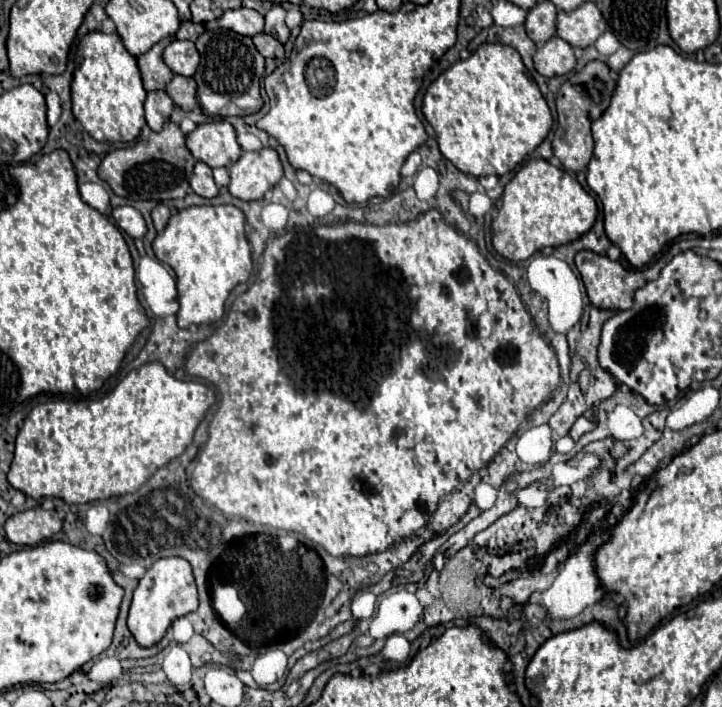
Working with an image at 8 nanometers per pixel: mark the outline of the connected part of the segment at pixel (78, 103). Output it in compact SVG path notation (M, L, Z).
M92 31L86 33L76 47L74 53L74 79L72 79L72 109L74 117L82 123L82 127L94 137L96 141L110 141L110 143L130 143L140 135L144 121L144 99L146 99L146 89L142 87L140 71L136 65L136 57L132 57L120 35L118 33L102 33L102 31Z

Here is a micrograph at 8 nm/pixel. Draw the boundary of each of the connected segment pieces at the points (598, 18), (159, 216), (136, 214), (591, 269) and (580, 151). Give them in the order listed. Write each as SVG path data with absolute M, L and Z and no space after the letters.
M585 2L574 11L560 11L556 29L558 35L572 47L588 47L607 30L606 20L593 2Z
M158 203L158 205L152 209L152 221L154 221L154 227L156 227L156 231L158 231L158 233L166 227L168 217L170 217L170 211L168 211L168 207L166 207L166 205Z
M116 207L112 211L112 217L114 221L118 223L118 227L122 231L126 231L130 237L138 239L146 233L146 223L144 223L144 217L140 215L140 211L136 211L134 207Z
M580 251L574 261L576 261L576 267L580 271L582 283L586 287L588 299L596 309L616 309L616 311L630 309L632 301L634 301L634 291L646 283L642 271L626 269L622 263L610 261L606 255L598 255L592 251Z
M592 61L586 63L582 71L574 73L562 87L556 97L556 111L558 111L558 127L552 139L554 157L564 165L568 171L584 171L594 149L594 141L590 135L590 125L594 119L602 115L602 111L610 105L610 97L614 93L616 81L610 75L610 69L600 63Z

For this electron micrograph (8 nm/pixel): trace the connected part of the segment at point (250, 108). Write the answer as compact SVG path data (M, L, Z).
M206 29L196 41L196 49L200 53L200 67L194 75L198 93L218 93L226 97L226 117L242 117L262 109L260 77L264 73L264 57L256 51L250 37L238 35L228 29Z

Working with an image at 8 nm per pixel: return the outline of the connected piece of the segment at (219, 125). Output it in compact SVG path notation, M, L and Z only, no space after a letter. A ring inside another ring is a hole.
M224 119L198 125L192 133L186 135L186 147L190 149L194 159L206 163L212 169L228 169L242 155L242 147L236 141L234 127Z

